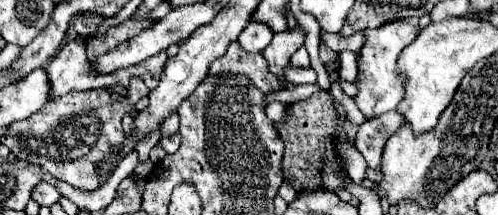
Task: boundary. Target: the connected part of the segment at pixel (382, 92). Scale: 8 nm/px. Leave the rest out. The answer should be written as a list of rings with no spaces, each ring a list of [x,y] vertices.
[[[409,17],[407,21],[391,21],[377,29],[365,29],[363,35],[365,35],[365,43],[363,49],[359,51],[361,71],[355,79],[355,85],[359,89],[355,103],[367,119],[373,119],[385,111],[395,109],[403,99],[403,77],[399,77],[397,59],[399,53],[419,35],[419,17]]]

